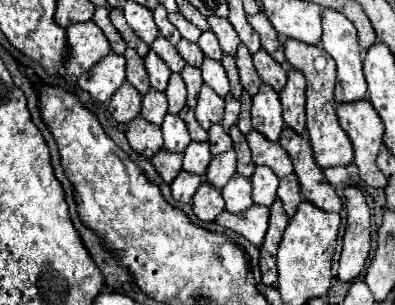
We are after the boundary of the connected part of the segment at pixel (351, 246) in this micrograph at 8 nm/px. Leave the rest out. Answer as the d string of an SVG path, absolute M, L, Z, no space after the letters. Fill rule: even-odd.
M354 186L344 190L346 198L346 232L344 248L338 266L338 278L342 282L354 282L368 258L370 250L370 212L362 192Z

